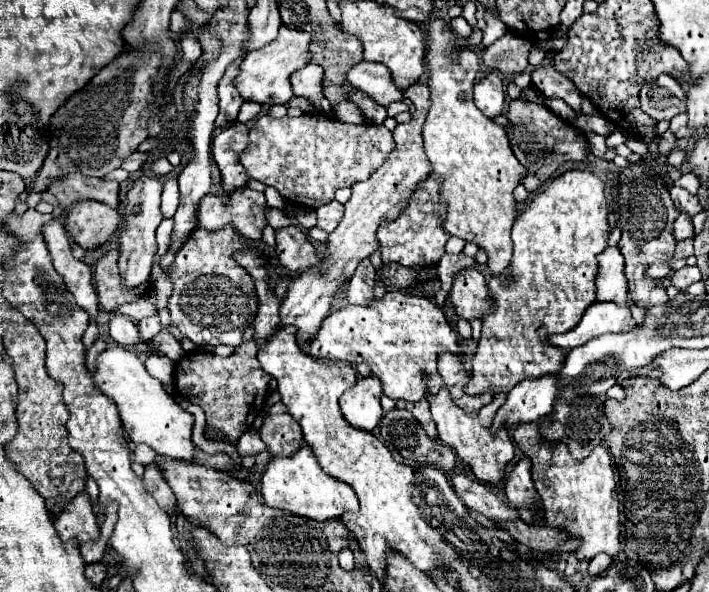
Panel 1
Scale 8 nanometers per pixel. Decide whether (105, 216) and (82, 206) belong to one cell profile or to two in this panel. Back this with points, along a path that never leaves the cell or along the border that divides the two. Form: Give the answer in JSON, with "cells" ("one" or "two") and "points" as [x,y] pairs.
{"cells":"one","points":[[94,215]]}

